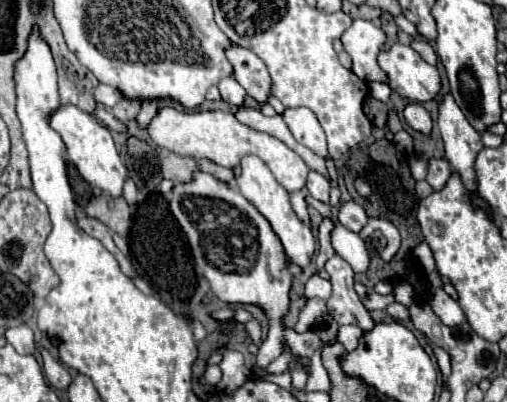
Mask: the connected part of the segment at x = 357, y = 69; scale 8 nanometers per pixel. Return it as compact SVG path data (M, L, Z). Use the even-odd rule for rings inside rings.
M366 19L352 21L352 25L342 35L344 51L352 57L354 63L352 71L366 83L372 81L388 83L388 75L378 65L378 53L382 49L384 39L386 39L384 31L374 21Z

